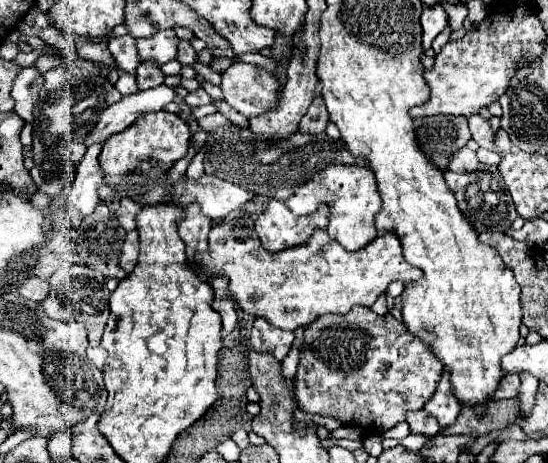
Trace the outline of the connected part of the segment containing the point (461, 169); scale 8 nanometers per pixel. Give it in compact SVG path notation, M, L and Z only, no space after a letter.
M462 148L450 160L450 170L456 174L468 174L468 172L474 172L476 168L478 168L478 158L476 158L476 152L472 152L470 148Z

